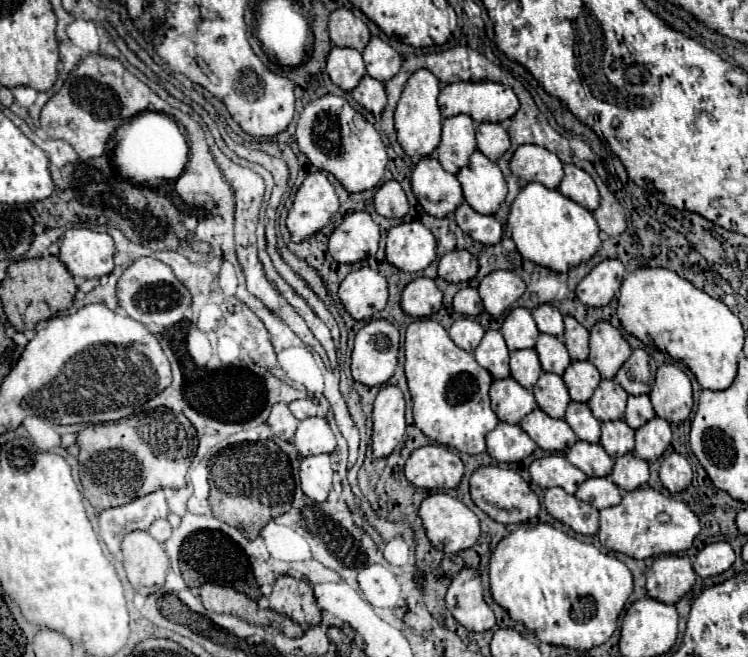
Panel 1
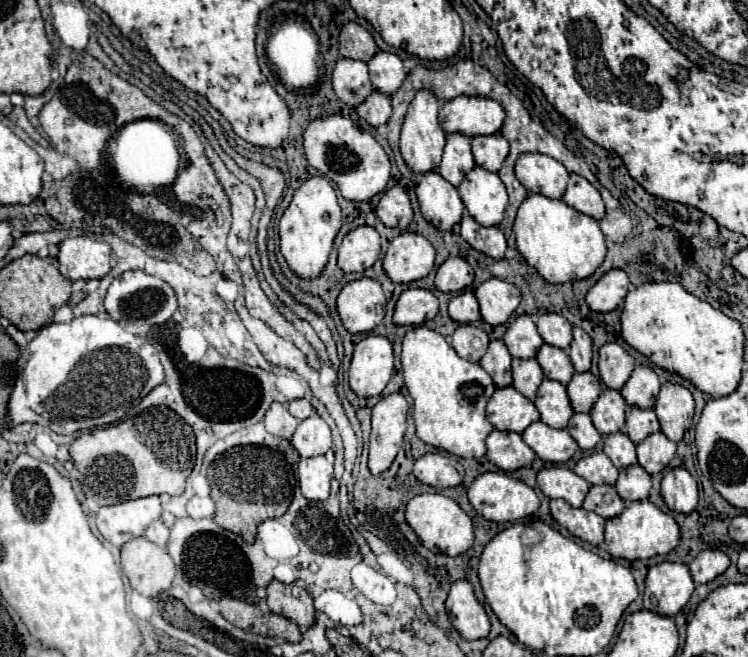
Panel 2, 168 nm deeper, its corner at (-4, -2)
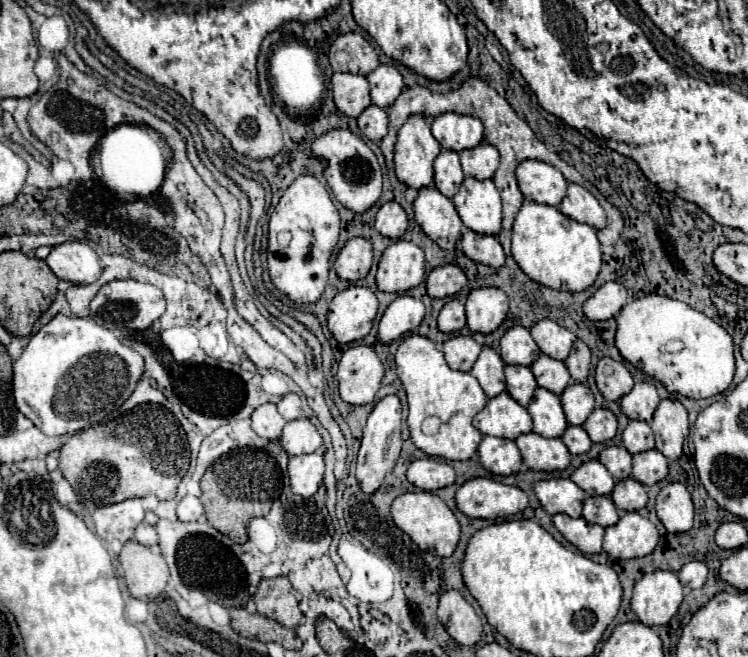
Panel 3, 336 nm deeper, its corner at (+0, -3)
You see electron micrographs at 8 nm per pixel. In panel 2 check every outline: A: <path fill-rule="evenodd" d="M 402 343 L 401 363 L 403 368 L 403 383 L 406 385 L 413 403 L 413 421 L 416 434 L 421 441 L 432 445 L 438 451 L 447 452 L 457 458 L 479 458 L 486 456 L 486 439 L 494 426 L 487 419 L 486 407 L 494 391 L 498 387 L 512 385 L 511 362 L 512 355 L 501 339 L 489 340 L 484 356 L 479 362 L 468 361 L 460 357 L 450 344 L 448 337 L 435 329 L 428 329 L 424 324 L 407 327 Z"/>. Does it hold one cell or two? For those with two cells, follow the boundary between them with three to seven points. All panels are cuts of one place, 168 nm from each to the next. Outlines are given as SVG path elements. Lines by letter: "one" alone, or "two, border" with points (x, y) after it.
A: two, border (479, 362), (488, 375), (496, 387)

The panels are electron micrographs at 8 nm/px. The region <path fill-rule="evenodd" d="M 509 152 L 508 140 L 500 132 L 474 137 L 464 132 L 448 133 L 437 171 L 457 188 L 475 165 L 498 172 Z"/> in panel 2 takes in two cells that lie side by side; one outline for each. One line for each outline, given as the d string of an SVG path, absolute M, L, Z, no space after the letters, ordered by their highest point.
M464 132L448 133L437 171L457 188L473 167L475 167L475 161L472 154L472 137Z
M500 132L472 137L472 154L474 154L475 165L480 165L487 171L498 172L509 152L508 140Z

